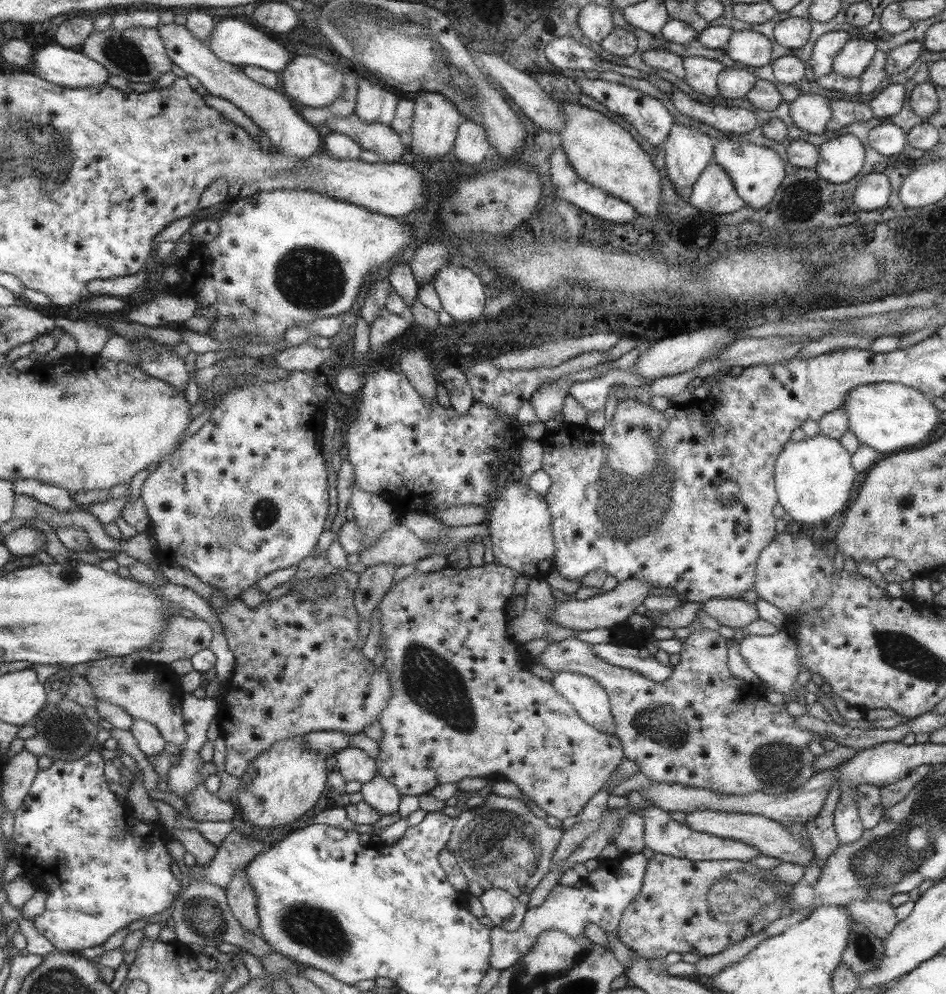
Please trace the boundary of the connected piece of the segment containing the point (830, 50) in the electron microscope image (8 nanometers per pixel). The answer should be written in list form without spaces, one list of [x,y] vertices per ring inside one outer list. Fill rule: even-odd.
[[[845,31],[828,32],[817,39],[811,52],[809,65],[814,71],[816,79],[833,73],[834,58],[838,56],[850,40],[850,35]]]

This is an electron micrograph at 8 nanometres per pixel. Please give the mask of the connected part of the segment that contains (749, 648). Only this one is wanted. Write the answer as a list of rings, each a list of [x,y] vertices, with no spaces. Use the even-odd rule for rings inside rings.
[[[785,629],[769,636],[746,635],[740,640],[738,648],[746,667],[758,675],[768,689],[783,695],[789,694],[801,669],[801,656],[794,634]]]

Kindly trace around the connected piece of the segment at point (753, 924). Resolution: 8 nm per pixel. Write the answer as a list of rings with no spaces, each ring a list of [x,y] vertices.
[[[647,853],[647,855],[649,864],[641,892],[637,894],[636,898],[634,898],[634,902],[632,902],[632,904],[626,908],[621,918],[620,925],[618,925],[616,928],[618,938],[629,949],[636,952],[636,954],[640,956],[649,959],[664,959],[666,956],[668,956],[668,954],[670,954],[670,952],[680,952],[680,954],[693,952],[700,954],[702,957],[721,953],[730,945],[736,944],[737,942],[740,942],[754,934],[760,934],[762,929],[765,929],[768,925],[772,925],[774,921],[777,921],[780,917],[784,916],[786,908],[789,906],[793,885],[778,880],[770,869],[761,869],[747,862],[733,860],[694,861],[693,859],[680,858],[675,857],[674,855],[660,853]]]

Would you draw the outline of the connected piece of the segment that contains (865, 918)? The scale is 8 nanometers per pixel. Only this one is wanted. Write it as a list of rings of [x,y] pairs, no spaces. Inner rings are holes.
[[[854,899],[844,906],[852,914],[853,920],[864,924],[866,928],[884,940],[895,929],[899,919],[896,918],[895,908],[889,903],[870,899]]]

